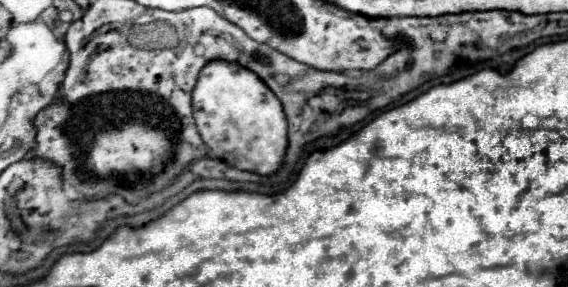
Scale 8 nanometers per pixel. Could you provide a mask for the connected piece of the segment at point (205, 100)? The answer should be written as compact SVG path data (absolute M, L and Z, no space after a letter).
M210 60L198 74L192 108L198 132L216 158L258 174L272 174L282 166L286 116L274 92L252 70L228 60Z

